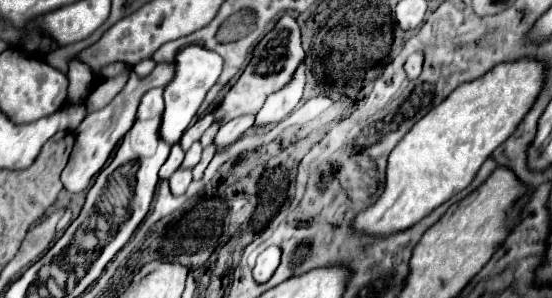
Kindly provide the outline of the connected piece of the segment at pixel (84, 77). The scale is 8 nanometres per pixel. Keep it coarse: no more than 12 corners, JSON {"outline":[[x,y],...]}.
{"outline":[[69,63],[69,99],[83,101],[91,91],[91,71]]}

